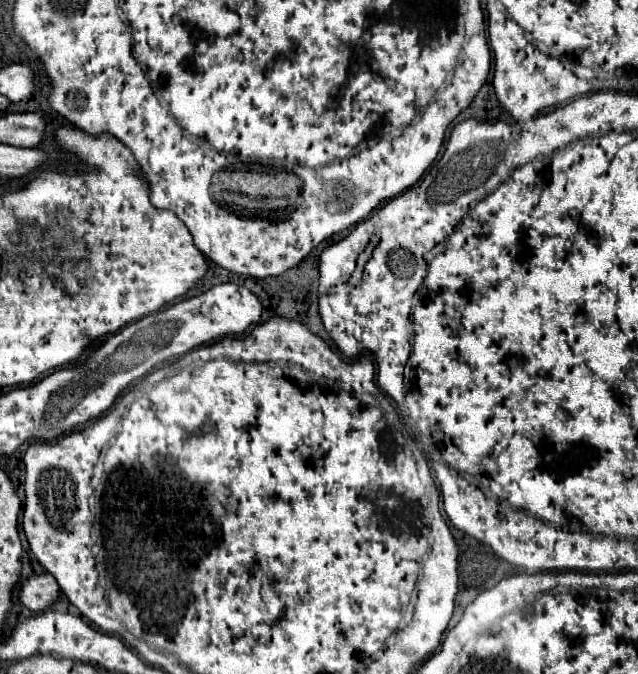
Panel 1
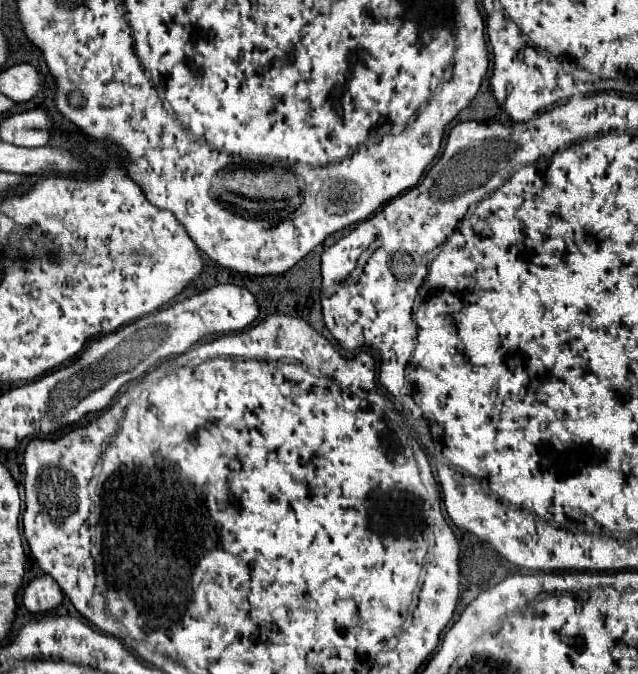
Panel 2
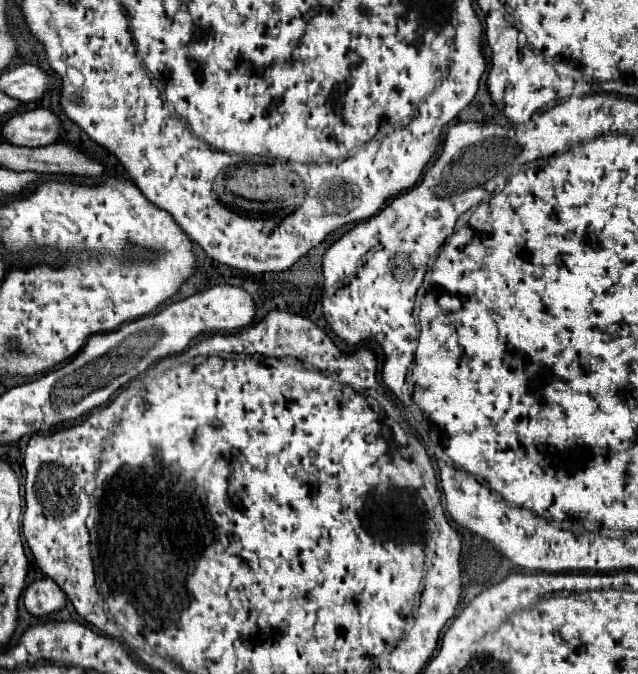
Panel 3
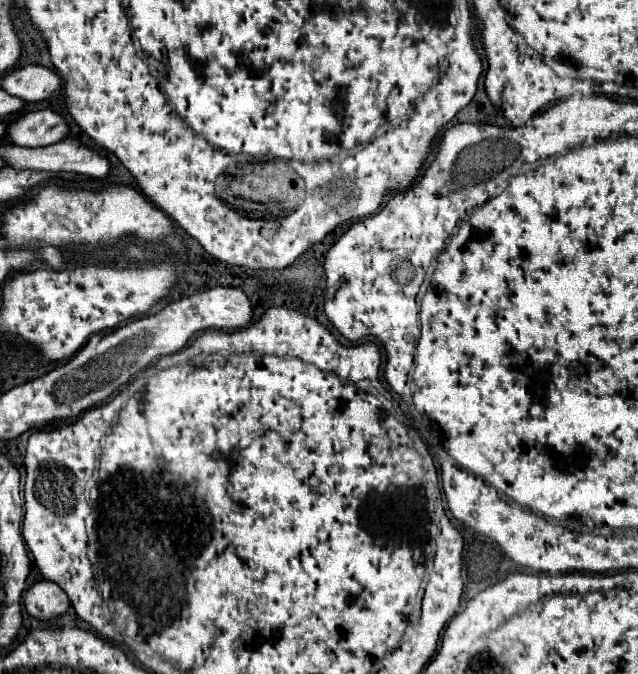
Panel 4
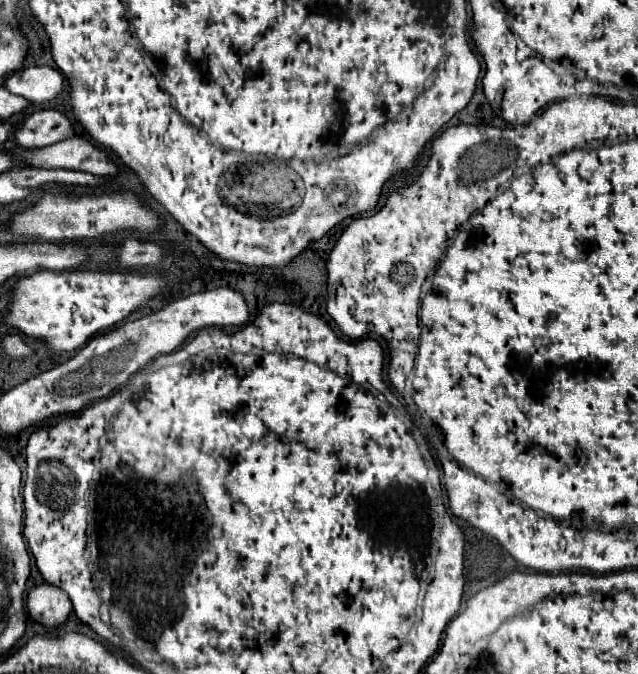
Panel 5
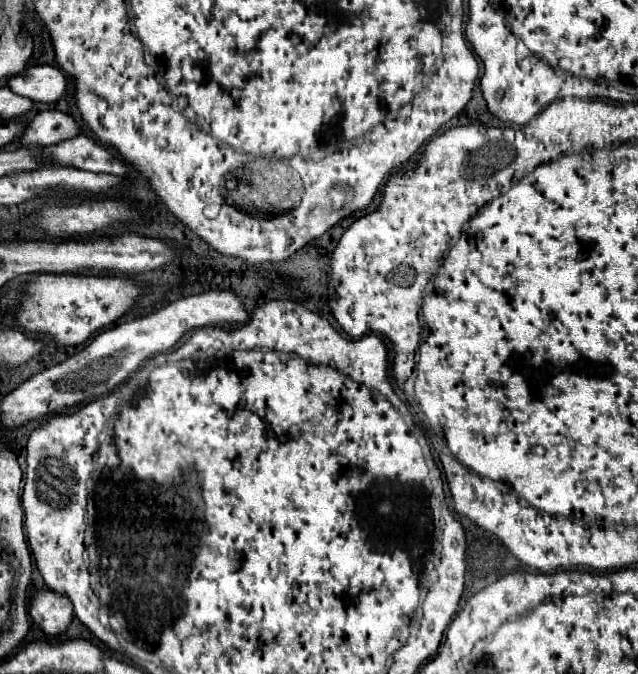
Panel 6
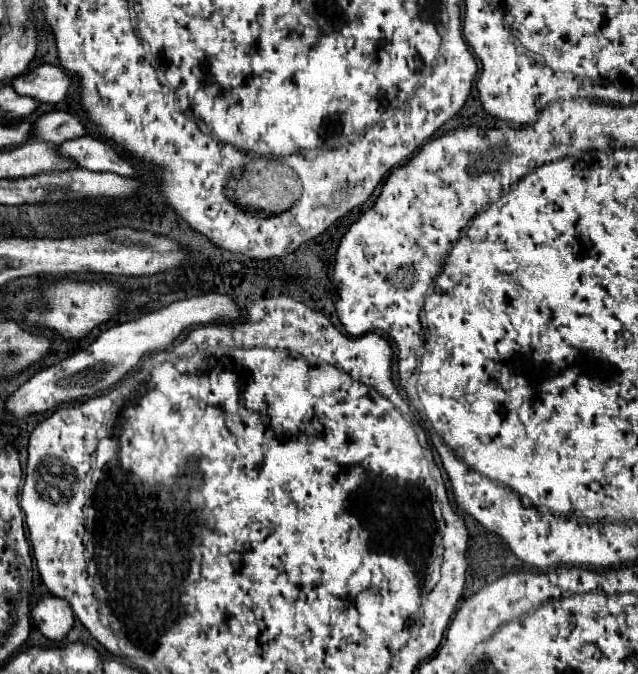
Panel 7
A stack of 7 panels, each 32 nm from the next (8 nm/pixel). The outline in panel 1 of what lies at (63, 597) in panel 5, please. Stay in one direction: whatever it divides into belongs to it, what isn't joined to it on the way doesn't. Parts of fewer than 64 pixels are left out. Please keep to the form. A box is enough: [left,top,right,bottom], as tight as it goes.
[18,572,60,612]

